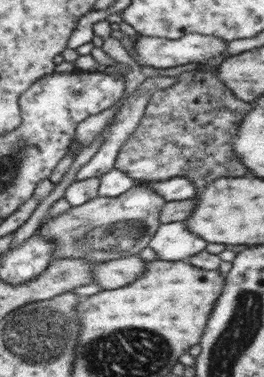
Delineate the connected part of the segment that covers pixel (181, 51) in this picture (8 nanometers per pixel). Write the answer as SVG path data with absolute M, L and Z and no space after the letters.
M189 33L178 40L137 35L133 39L134 60L140 67L166 69L186 63L204 64L226 50L226 43L214 36Z

